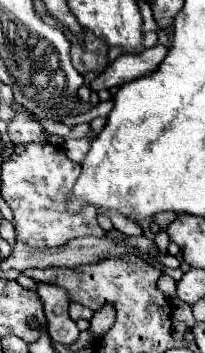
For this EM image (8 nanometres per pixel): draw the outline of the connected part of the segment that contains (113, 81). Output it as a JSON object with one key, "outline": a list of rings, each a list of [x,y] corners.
{"outline":[[[161,44],[149,50],[143,50],[141,54],[123,54],[109,68],[105,68],[95,80],[91,80],[89,88],[93,92],[109,90],[113,86],[121,86],[123,82],[147,76],[161,64],[165,54],[167,54],[167,48]]]}

